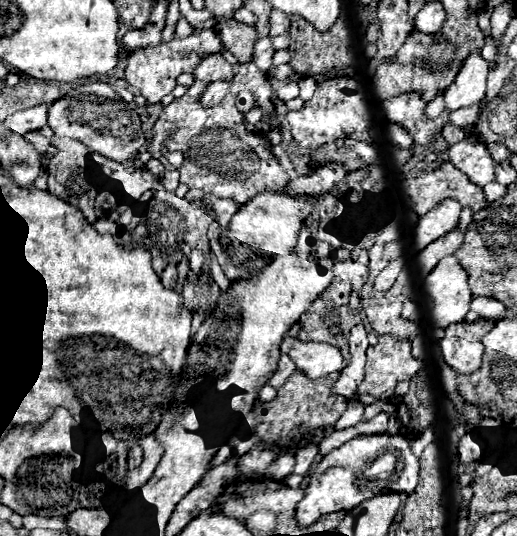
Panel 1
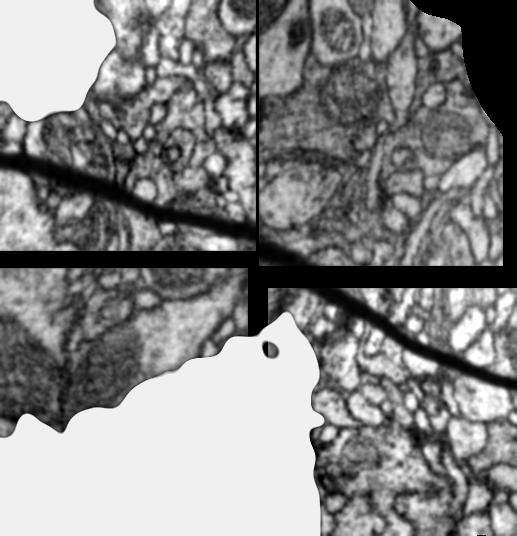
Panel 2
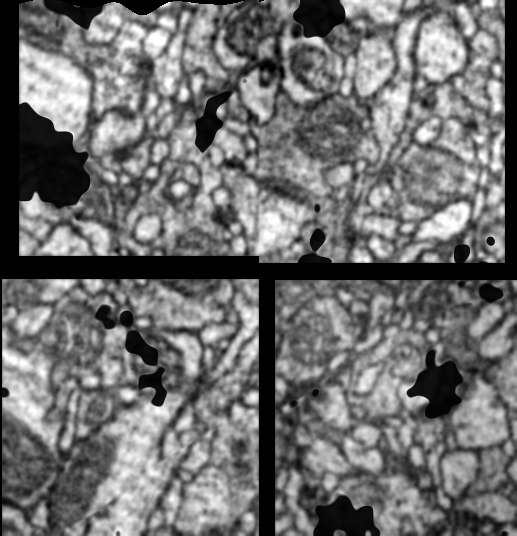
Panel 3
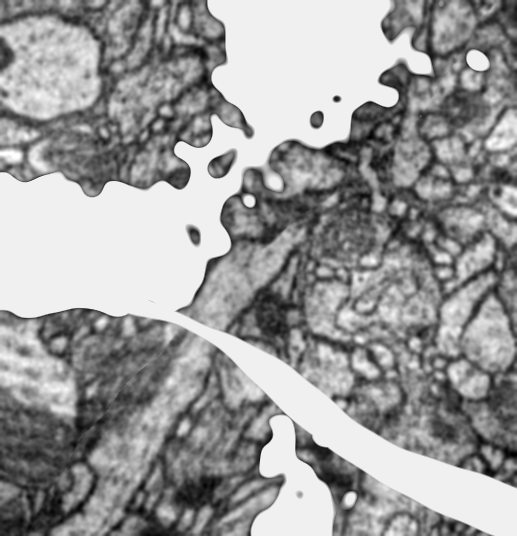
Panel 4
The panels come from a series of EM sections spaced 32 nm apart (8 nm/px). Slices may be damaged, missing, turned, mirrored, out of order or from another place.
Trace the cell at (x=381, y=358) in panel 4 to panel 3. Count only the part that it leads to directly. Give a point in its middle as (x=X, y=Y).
(x=369, y=434)

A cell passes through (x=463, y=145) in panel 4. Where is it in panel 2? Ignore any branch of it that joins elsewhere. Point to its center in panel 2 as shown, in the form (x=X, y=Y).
(x=412, y=182)

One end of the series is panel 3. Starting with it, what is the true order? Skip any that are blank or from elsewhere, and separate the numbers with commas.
3, 2, 1, 4

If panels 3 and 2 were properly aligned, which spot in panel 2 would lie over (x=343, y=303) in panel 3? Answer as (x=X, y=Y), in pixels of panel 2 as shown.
(x=348, y=253)

